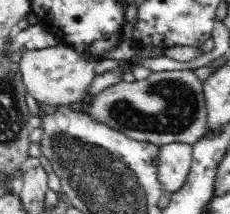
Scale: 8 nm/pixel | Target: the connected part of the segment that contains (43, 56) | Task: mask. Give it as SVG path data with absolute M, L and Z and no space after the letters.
M62 44L33 50L23 49L18 63L26 91L39 107L54 108L83 102L95 77L96 61L83 58L71 47Z

